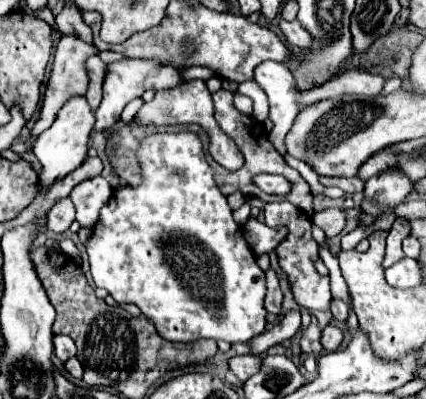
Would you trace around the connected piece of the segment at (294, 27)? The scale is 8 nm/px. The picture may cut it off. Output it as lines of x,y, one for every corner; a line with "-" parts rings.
281,20
281,22
279,22
279,28
281,28
287,44
297,46
297,48
301,48
301,50
305,50
305,48
311,44
311,36
303,30
303,26
299,24
299,20
293,20
293,22

